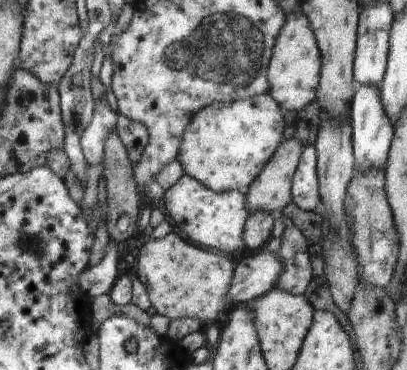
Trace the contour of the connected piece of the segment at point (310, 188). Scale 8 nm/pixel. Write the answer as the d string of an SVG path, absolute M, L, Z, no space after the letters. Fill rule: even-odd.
M312 146L304 147L300 167L292 181L292 202L300 209L312 211L320 203L319 179L317 177L317 149Z

